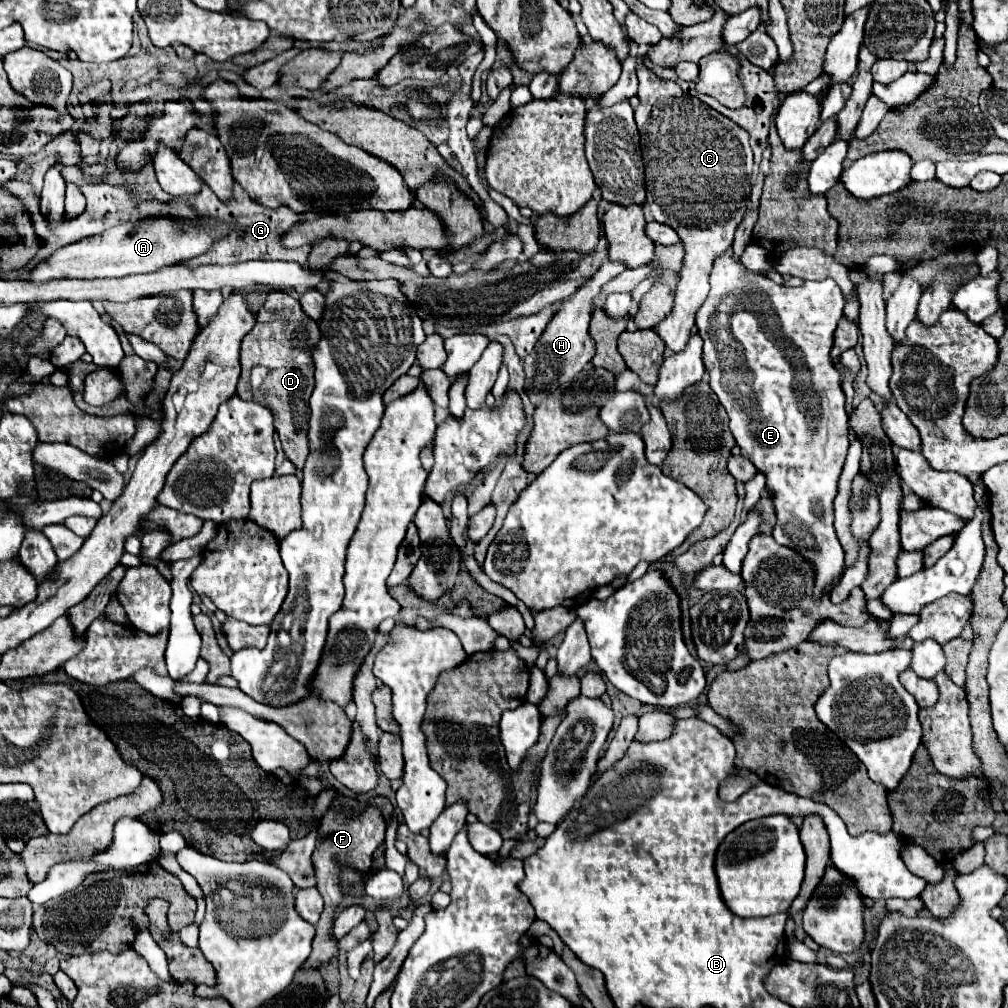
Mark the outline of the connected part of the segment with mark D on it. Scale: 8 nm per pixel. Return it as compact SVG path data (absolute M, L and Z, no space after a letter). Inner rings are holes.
M269 292L265 304L257 314L253 330L243 338L241 344L241 378L237 382L237 396L271 410L275 430L283 444L283 452L297 470L303 470L305 458L309 454L309 396L315 386L315 366L311 350L313 346L317 346L319 338L321 332L317 322L305 316L299 300L285 292ZM255 364L267 366L269 374L263 382L253 384L251 372Z

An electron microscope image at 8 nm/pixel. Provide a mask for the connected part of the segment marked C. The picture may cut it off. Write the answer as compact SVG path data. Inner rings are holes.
M637 62L639 106L635 122L645 162L647 206L653 218L671 226L683 244L685 256L675 288L673 310L653 330L669 352L685 348L695 326L695 312L709 294L709 272L715 256L733 244L733 234L749 208L753 154L749 134L701 100L683 94L675 82L653 74Z

